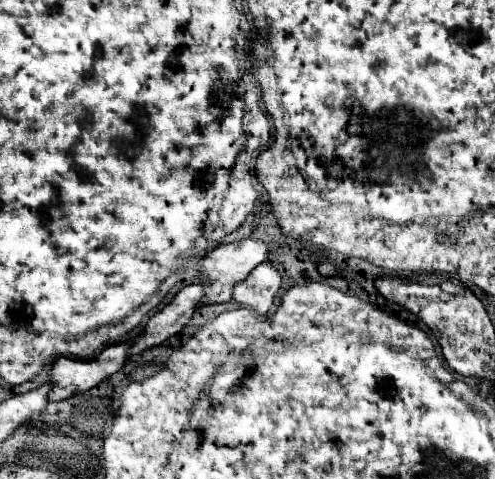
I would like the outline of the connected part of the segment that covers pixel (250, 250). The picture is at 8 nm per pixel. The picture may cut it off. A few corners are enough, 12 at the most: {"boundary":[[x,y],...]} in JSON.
{"boundary":[[252,237],[220,245],[202,259],[206,303],[230,301],[234,285],[266,261]]}

